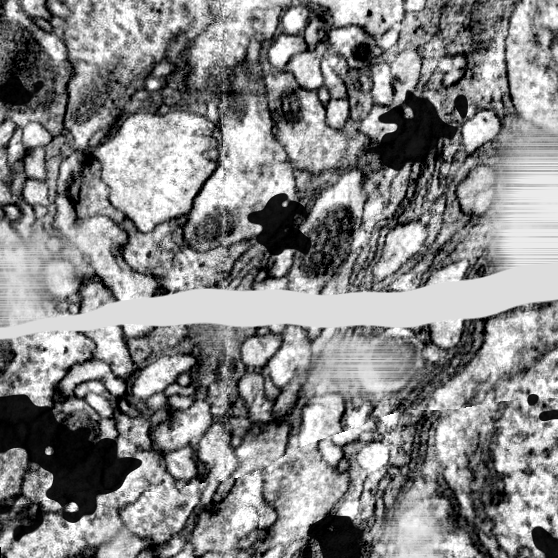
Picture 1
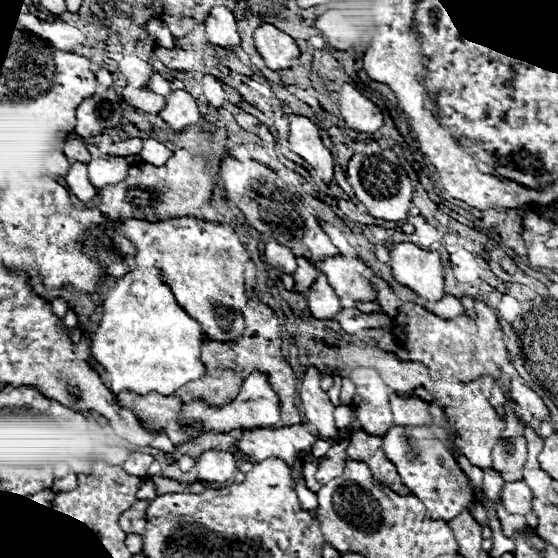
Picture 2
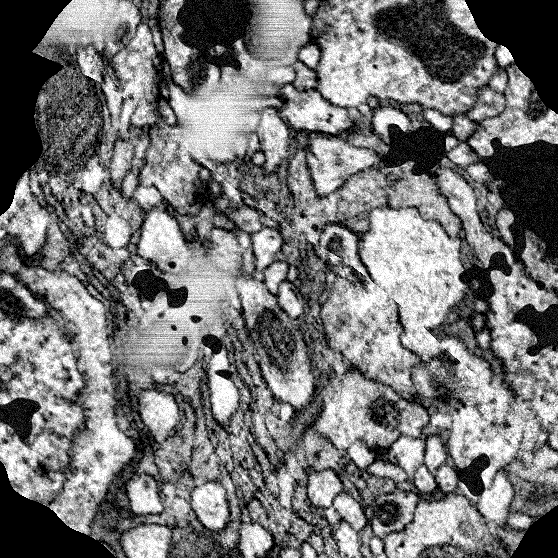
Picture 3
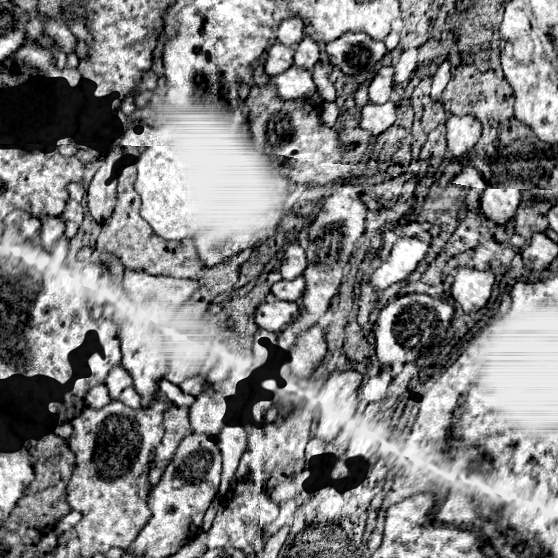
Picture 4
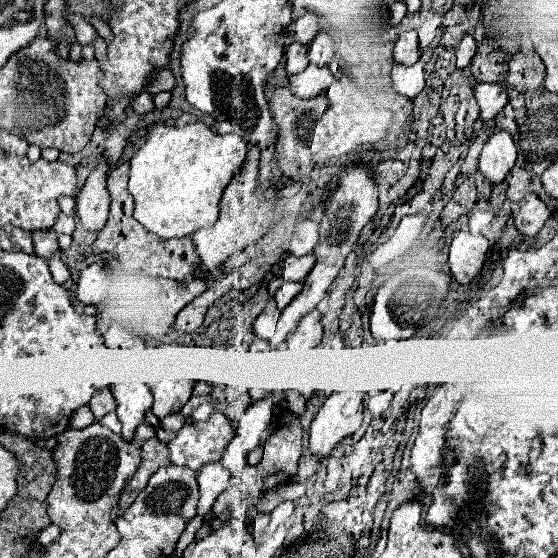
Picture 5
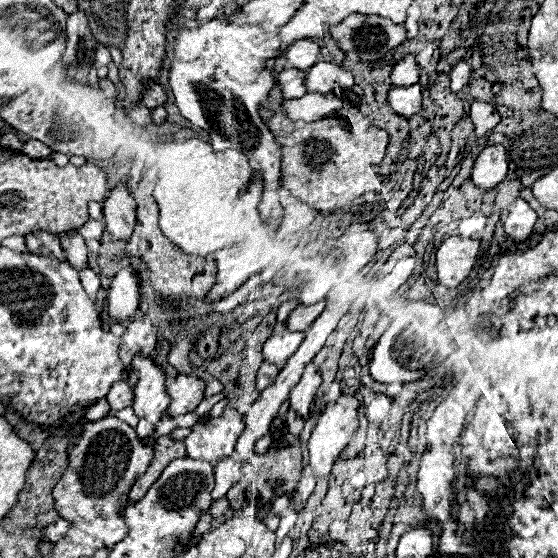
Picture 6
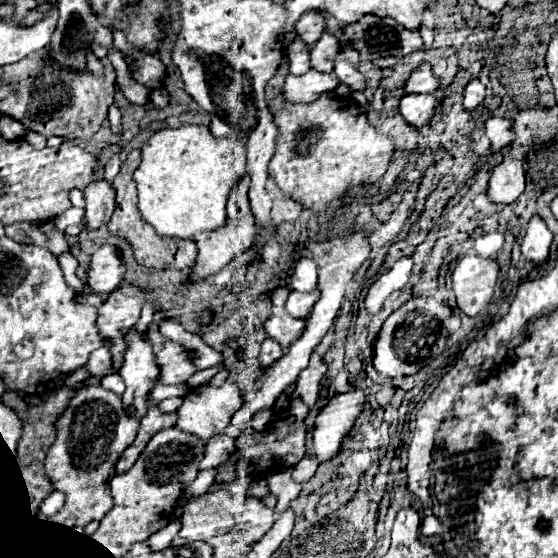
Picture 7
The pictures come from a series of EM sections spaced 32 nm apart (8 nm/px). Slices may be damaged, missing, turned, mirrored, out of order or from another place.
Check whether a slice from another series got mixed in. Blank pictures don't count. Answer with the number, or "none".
none

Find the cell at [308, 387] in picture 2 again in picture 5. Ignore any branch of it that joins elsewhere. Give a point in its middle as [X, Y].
[172, 392]

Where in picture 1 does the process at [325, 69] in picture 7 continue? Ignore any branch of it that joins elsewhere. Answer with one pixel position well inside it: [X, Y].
[315, 32]

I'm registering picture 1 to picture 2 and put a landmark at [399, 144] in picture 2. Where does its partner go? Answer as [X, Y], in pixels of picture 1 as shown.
[433, 368]

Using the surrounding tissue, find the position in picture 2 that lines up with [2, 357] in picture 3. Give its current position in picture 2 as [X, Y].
[517, 113]

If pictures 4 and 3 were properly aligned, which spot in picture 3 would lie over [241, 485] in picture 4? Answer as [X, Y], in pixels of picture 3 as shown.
[154, 95]

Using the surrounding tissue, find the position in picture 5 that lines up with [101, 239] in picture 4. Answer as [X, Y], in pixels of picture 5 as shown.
[94, 246]

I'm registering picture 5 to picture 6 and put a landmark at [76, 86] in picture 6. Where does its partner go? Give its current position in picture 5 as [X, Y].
[61, 66]

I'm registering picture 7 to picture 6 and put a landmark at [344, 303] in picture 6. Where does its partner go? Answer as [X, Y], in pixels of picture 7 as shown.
[335, 296]

